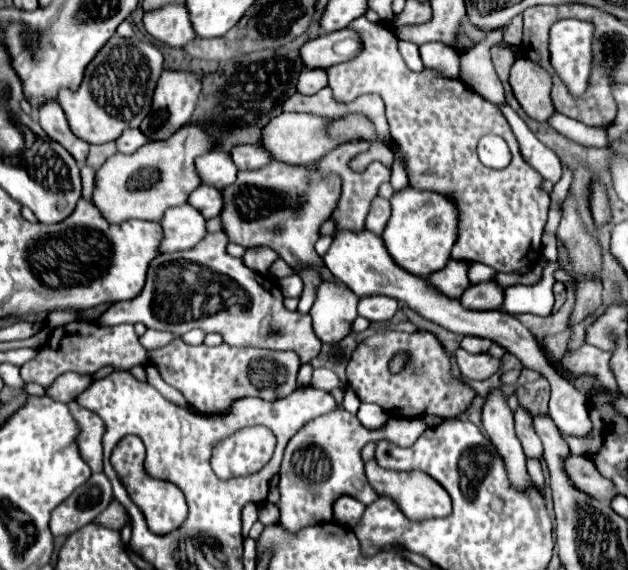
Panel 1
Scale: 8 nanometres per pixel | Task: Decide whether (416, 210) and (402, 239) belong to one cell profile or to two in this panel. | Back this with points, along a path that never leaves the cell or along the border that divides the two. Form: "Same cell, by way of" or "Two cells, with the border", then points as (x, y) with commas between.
Same cell, by way of (401, 239)

